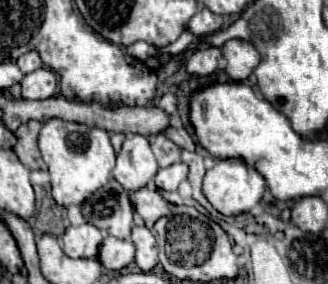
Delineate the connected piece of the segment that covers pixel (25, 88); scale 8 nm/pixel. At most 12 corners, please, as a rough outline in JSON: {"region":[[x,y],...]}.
{"region":[[48,68],[26,74],[20,82],[24,100],[44,100],[56,90]]}

